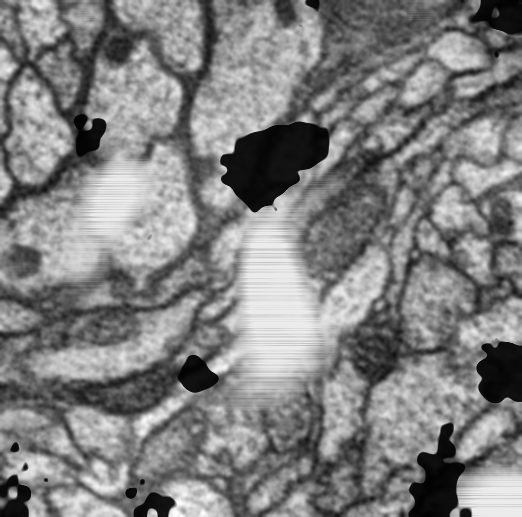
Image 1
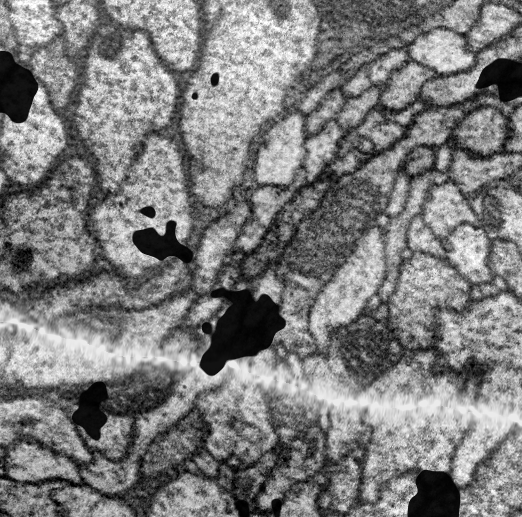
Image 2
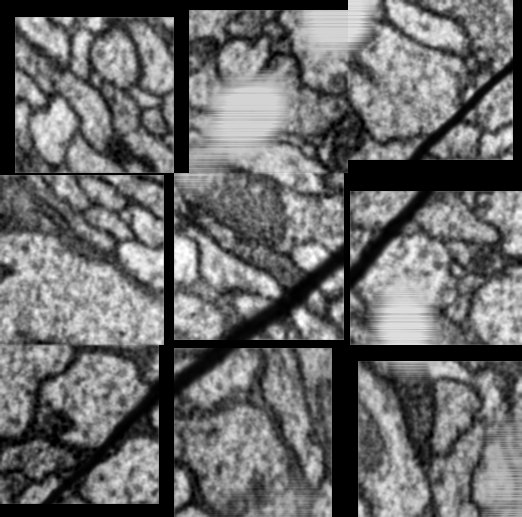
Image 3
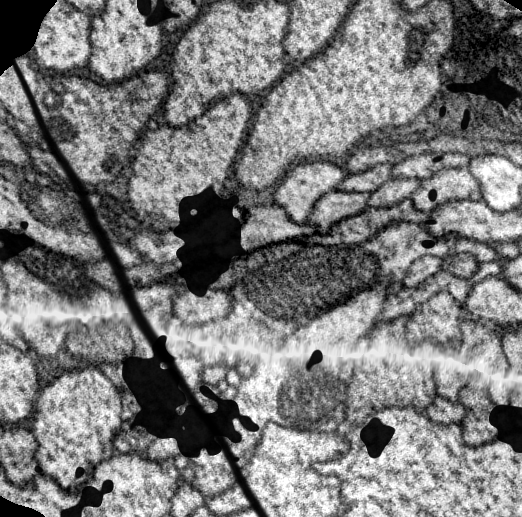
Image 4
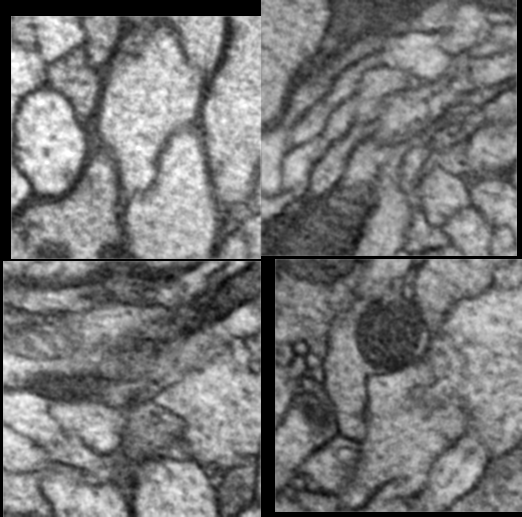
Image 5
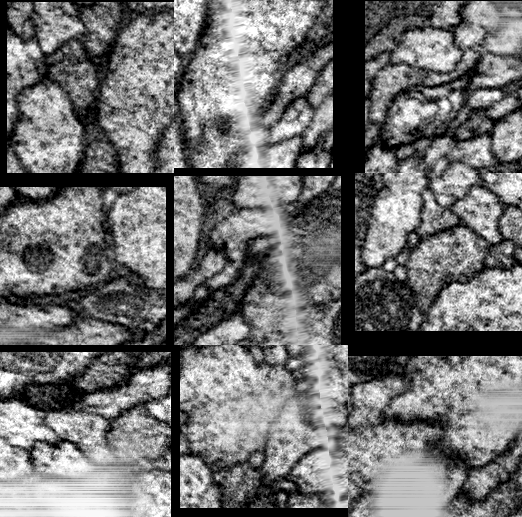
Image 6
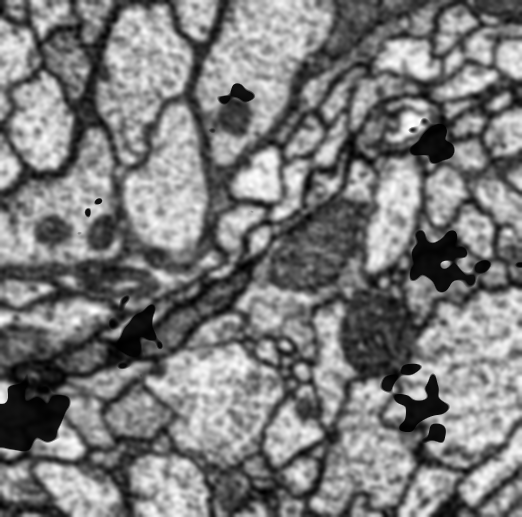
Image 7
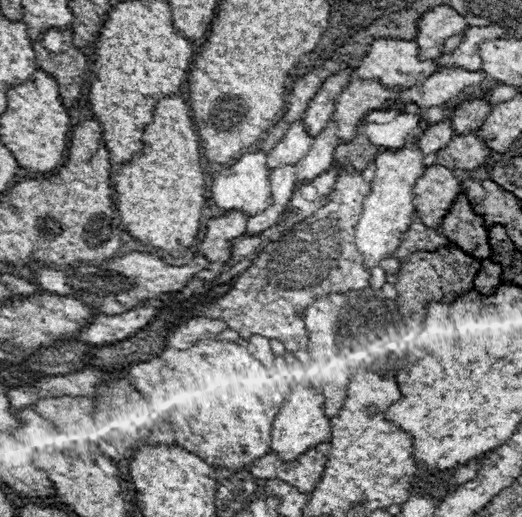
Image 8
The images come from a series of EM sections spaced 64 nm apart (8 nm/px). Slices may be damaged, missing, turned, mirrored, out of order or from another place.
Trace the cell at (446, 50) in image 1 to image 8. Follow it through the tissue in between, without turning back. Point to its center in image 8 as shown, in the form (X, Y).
(394, 62)

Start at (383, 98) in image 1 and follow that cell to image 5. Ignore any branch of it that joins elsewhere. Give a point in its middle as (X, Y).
(338, 127)

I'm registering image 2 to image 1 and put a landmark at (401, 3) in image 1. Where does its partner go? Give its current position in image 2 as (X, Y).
(393, 2)

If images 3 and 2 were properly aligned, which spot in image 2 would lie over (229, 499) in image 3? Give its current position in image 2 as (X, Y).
(10, 217)

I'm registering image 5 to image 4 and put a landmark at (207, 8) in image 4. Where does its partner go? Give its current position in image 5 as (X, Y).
(103, 82)

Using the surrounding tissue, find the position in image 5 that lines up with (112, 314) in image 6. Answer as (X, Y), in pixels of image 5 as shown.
(121, 294)

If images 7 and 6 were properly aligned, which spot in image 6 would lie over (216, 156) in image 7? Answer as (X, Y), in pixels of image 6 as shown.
(203, 159)

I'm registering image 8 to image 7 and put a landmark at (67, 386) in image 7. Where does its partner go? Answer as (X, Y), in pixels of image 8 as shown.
(60, 388)

